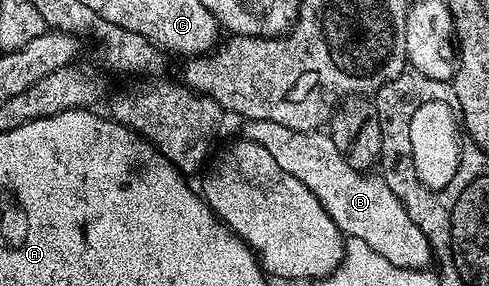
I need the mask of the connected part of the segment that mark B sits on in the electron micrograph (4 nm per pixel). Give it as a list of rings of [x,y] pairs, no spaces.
[[[270,120],[248,122],[245,127],[242,132],[243,137],[264,145],[266,151],[274,156],[283,171],[300,180],[321,202],[343,235],[366,240],[366,244],[370,244],[370,248],[374,248],[374,252],[378,252],[378,256],[386,256],[386,260],[390,260],[390,264],[401,266],[407,270],[422,270],[433,265],[434,259],[430,244],[426,240],[422,228],[418,228],[418,224],[414,224],[414,220],[410,218],[410,212],[406,212],[402,200],[398,200],[398,196],[394,196],[394,192],[390,192],[390,188],[380,176],[367,178],[369,176],[367,173],[358,171],[348,164],[344,159],[344,154],[335,148],[334,140],[329,138],[327,133],[298,132],[290,128],[282,128],[282,124],[274,124]]]

